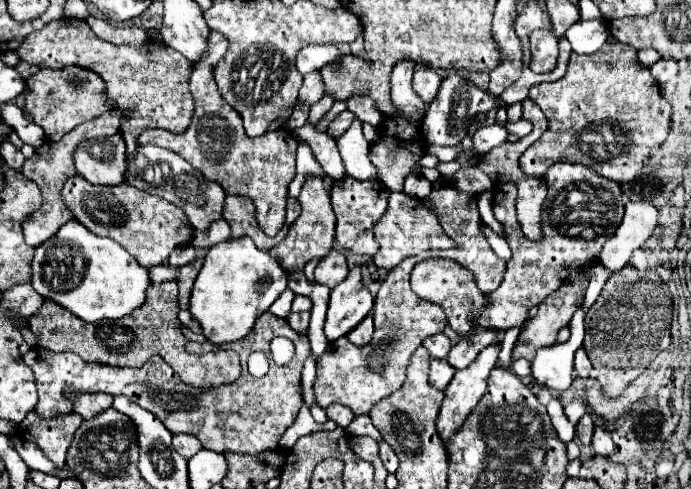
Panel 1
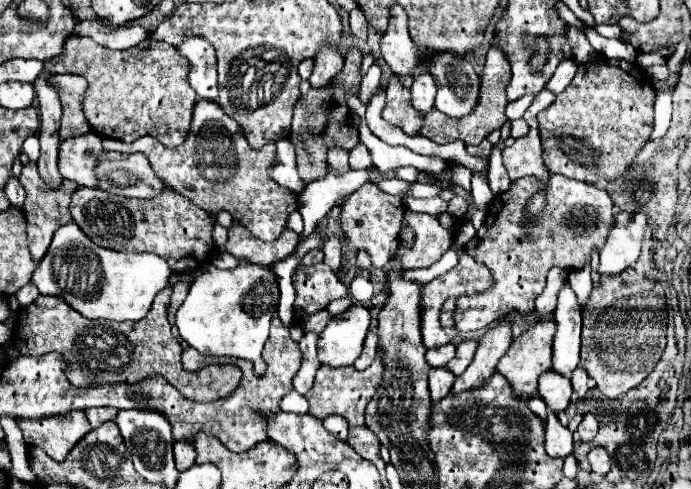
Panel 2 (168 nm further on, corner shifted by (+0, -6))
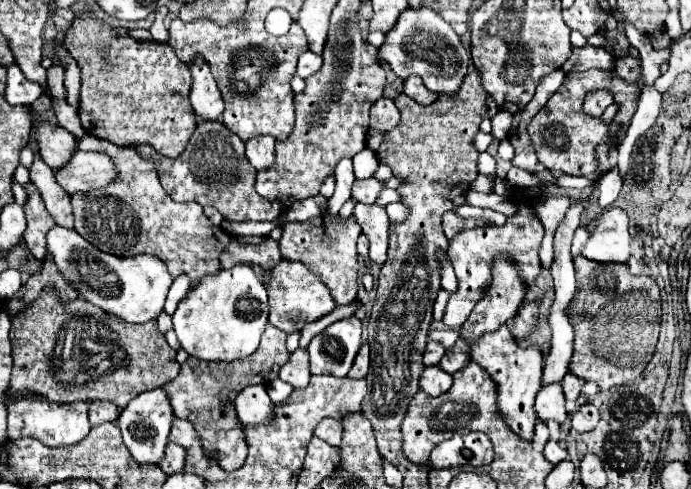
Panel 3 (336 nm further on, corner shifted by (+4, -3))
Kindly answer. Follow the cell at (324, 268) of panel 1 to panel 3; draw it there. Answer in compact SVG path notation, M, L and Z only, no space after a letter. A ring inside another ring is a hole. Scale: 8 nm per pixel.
M280 261L272 269L270 279L264 283L264 287L268 291L270 323L274 327L278 327L280 331L284 331L286 335L300 331L298 323L316 321L316 319L328 315L336 307L330 297L328 287L324 287L324 283L320 283L320 279L316 275L312 275L312 271L300 261Z

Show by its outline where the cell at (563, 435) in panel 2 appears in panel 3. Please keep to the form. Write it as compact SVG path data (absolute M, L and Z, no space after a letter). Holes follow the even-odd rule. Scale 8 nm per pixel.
M548 441L548 443L546 443L544 457L546 457L552 465L558 465L560 461L564 461L564 459L566 459L566 455L568 455L568 453L566 453L566 449L562 449L558 441Z

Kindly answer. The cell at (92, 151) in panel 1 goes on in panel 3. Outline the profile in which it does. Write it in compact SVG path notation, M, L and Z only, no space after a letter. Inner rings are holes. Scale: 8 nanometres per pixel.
M32 107L30 109L30 119L32 119L32 127L34 127L34 139L38 143L38 151L40 157L52 167L64 167L64 163L68 163L68 159L74 153L76 147L76 137L72 133L68 133L64 127L60 125L52 125L46 119L40 119Z

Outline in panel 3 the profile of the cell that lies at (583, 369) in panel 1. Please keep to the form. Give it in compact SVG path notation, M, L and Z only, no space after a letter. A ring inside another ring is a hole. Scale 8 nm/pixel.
M566 375L564 379L562 379L562 389L564 389L564 397L568 399L568 401L576 401L576 397L580 395L580 387L582 387L582 379L578 379L576 375Z

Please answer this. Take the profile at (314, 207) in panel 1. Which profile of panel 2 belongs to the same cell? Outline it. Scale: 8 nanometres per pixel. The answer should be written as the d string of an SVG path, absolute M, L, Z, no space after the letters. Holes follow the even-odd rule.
M288 138L278 140L276 150L278 150L278 158L276 158L274 168L270 170L270 176L278 184L290 188L296 196L300 196L304 192L306 182L300 178L296 170L296 150L292 150L292 142L288 142Z

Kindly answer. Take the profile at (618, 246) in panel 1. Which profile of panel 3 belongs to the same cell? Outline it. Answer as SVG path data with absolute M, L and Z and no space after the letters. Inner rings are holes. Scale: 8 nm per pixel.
M606 209L600 221L590 233L582 255L600 263L626 263L630 257L630 235L628 235L628 215L622 209Z

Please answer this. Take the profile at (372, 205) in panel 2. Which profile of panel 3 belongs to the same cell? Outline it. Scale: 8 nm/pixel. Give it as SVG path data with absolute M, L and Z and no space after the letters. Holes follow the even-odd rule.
M358 203L354 209L354 217L358 225L362 227L364 235L370 239L370 259L378 265L386 261L386 251L388 251L388 215L386 209L380 205L364 205Z

